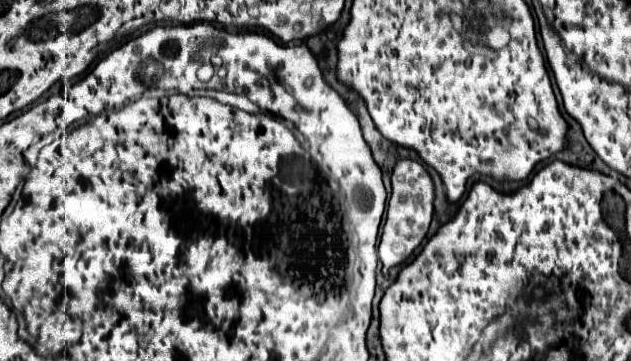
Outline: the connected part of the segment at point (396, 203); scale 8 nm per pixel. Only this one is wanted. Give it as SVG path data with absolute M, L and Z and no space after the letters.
M413 160L397 162L391 174L391 184L393 184L393 194L389 200L387 222L385 222L381 244L379 244L379 260L383 262L385 268L397 266L411 256L411 252L425 238L431 224L431 216L433 216L433 182L427 170L423 168L423 164Z

